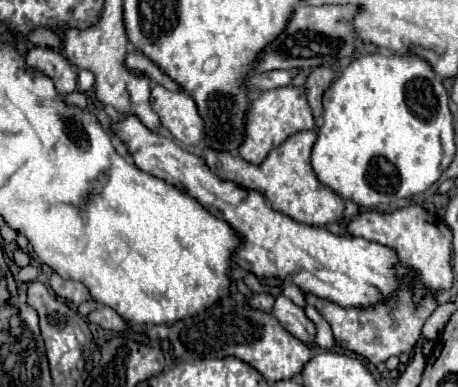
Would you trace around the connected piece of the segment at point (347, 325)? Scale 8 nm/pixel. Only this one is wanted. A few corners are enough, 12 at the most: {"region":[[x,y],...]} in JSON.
{"region":[[408,288],[370,310],[306,296],[336,344],[372,364],[410,356],[436,298]]}

